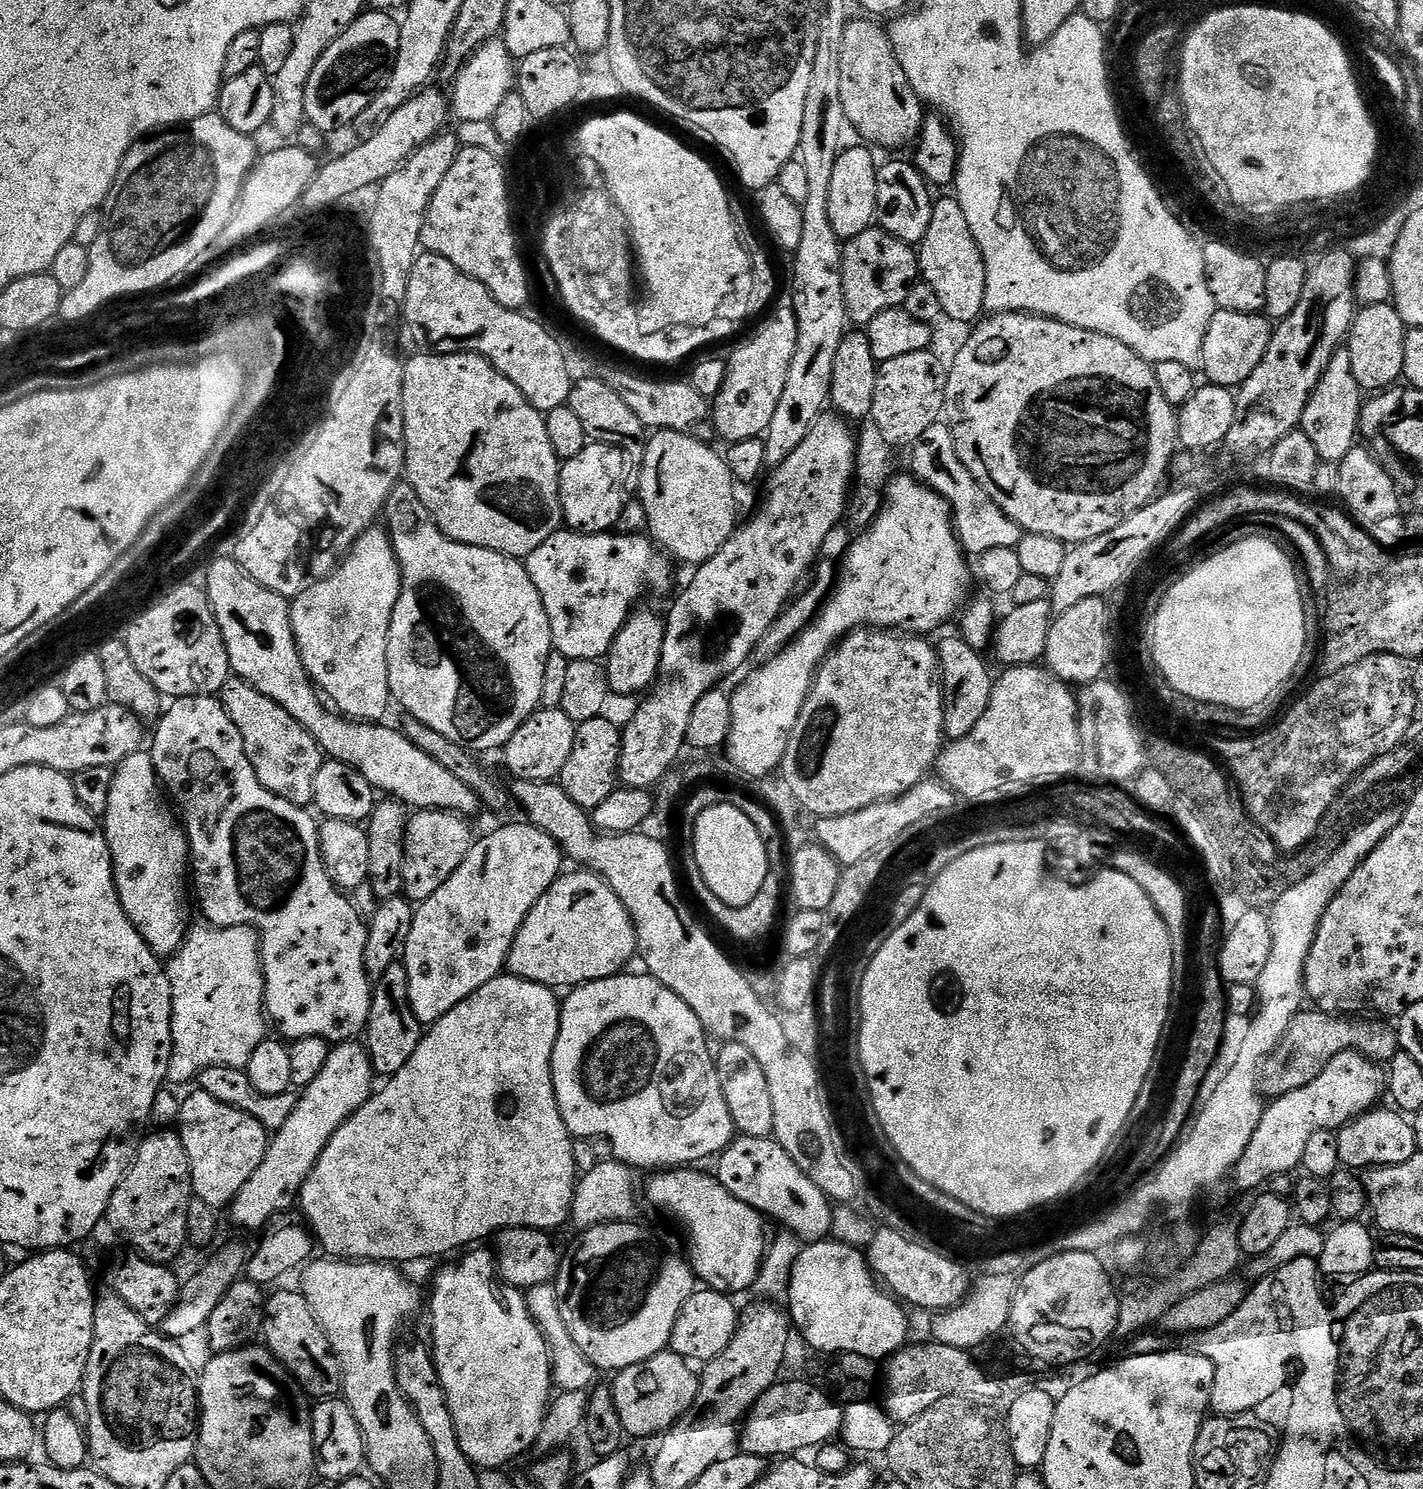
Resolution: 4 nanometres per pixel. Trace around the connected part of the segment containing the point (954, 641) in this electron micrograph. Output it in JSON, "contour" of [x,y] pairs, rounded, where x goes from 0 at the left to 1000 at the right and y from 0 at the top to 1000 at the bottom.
{"contour":[[[674,426],[665,428],[657,433],[657,437],[661,440],[661,455],[663,459],[663,494],[667,498],[675,497],[687,488],[690,480],[693,480],[699,454],[694,452],[694,446],[687,436],[680,433]]]}

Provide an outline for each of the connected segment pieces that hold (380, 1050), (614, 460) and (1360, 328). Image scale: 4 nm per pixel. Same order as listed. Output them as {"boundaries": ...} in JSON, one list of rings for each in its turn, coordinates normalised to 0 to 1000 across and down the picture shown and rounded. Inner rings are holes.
{"boundaries":[[[[279,646],[268,654],[267,658],[264,659],[261,667],[261,678],[257,691],[257,703],[259,710],[261,714],[261,719],[265,723],[275,724],[291,711],[291,707],[294,705],[295,698],[299,694],[299,688],[291,681],[288,676],[288,660],[285,655],[283,647]]],[[[414,297],[404,308],[396,310],[394,316],[394,339],[396,343],[396,352],[401,357],[409,357],[411,360],[418,360],[420,357],[430,357],[440,338],[439,329],[439,306],[428,298]]],[[[978,203],[974,204],[959,204],[950,213],[950,218],[946,226],[946,236],[949,240],[949,248],[952,250],[952,257],[959,263],[970,263],[972,261],[975,261],[982,255],[982,256],[987,252],[985,246],[985,235],[987,234],[987,218],[983,211]]]]}

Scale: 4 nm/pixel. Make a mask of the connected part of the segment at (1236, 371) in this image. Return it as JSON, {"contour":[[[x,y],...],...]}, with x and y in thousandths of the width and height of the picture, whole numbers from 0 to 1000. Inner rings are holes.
{"contour":[[[856,208],[853,214],[850,214],[850,222],[848,222],[848,227],[843,236],[842,244],[843,246],[846,246],[845,255],[859,261],[871,261],[876,257],[876,254],[881,251],[884,243],[887,243],[887,238],[890,238],[890,232],[892,232],[895,222],[895,216],[890,212]]]}

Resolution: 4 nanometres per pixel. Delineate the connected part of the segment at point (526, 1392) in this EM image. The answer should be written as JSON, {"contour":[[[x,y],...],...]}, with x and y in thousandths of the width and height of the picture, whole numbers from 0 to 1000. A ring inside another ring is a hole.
{"contour":[[[329,839],[321,849],[315,849],[304,862],[299,881],[304,886],[304,913],[319,952],[322,971],[330,983],[337,987],[351,987],[363,981],[379,965],[381,955],[389,938],[388,911],[379,892],[371,879],[369,868],[351,859],[349,844],[345,840]]]}

